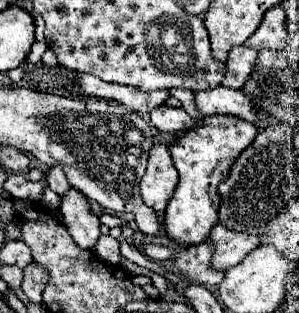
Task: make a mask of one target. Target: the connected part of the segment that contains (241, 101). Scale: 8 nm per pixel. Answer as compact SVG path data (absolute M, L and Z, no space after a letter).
M219 85L209 91L195 91L195 103L203 115L235 115L253 123L259 131L269 127L261 119L257 119L257 111L253 111L253 105L241 89L233 91Z

